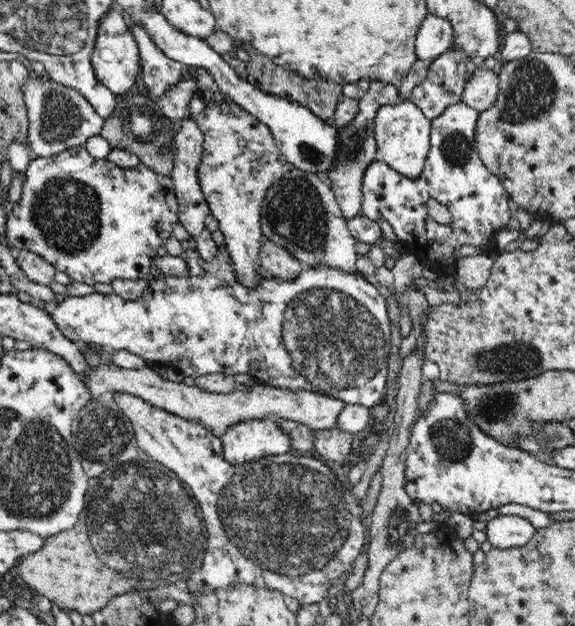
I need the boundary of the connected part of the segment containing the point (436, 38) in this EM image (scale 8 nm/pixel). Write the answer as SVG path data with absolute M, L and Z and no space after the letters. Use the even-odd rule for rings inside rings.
M432 17L423 23L416 35L416 57L421 61L444 54L452 44L453 28L448 19Z

